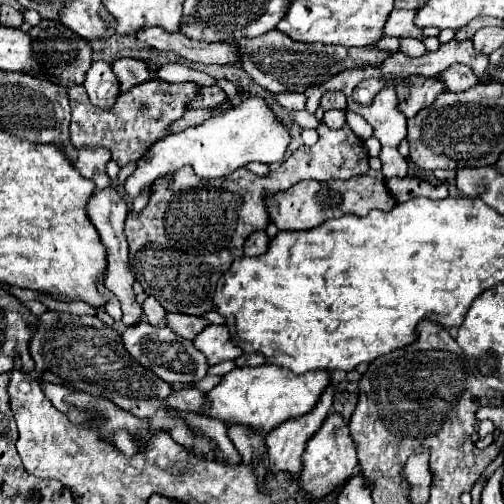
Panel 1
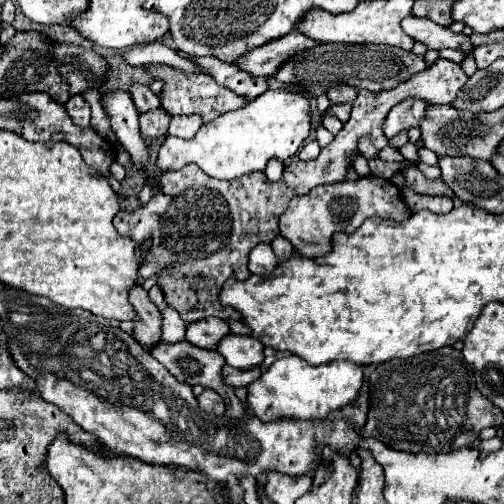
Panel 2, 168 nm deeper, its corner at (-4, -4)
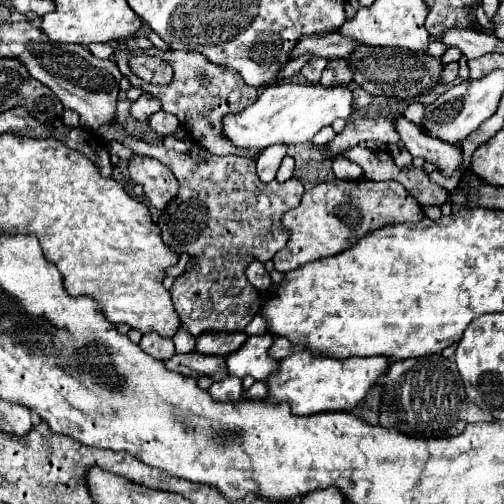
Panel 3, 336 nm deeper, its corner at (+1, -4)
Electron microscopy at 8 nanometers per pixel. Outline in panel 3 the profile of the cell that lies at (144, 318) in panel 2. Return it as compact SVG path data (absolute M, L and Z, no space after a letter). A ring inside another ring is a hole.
M144 334L140 340L140 346L144 348L144 352L148 352L150 356L158 358L158 360L168 360L170 356L176 354L174 350L174 342L170 338L162 338L160 334Z

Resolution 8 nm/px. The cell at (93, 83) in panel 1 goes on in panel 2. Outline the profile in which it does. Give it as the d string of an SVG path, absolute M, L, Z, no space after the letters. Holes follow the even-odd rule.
M111 90L107 94L101 94L103 110L109 116L111 128L117 136L117 140L125 146L125 150L131 152L131 160L137 168L141 168L147 162L147 148L143 142L143 136L139 134L139 112L125 90Z

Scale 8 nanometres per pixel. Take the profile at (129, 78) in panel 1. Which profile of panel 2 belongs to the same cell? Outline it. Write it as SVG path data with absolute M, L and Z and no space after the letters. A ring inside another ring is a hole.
M133 82L129 92L131 92L131 98L133 98L133 102L135 102L139 112L147 112L147 110L153 110L153 108L159 106L159 96L153 94L147 84Z

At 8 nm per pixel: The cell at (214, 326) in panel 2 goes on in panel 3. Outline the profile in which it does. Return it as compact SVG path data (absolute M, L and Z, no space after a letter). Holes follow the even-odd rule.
M204 332L204 336L196 338L196 350L200 354L228 356L230 352L236 352L244 342L244 332Z

